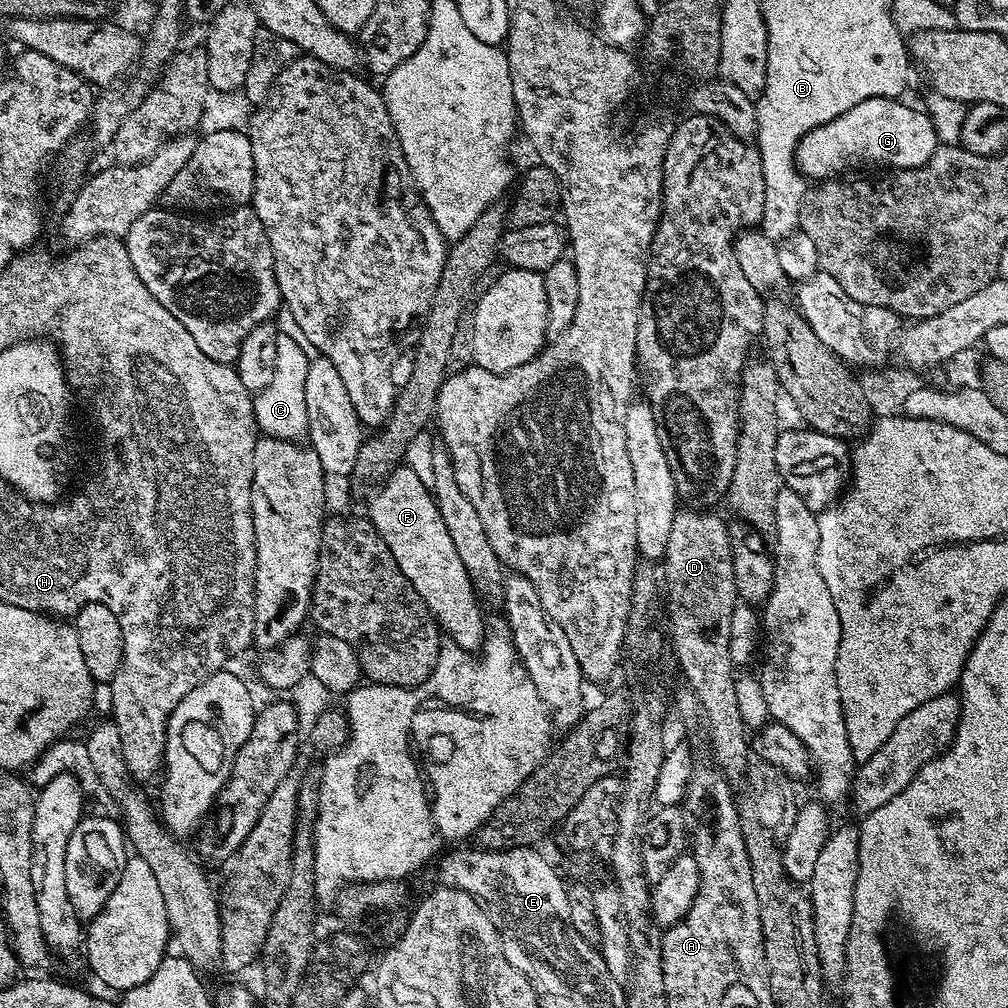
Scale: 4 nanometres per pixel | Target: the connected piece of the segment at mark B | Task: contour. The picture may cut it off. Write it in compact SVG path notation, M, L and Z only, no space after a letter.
M770 26L766 46L766 86L756 100L758 126L754 143L762 158L762 178L766 178L766 202L762 202L762 218L758 228L777 242L785 240L799 229L800 207L810 187L809 181L796 167L796 147L800 139L810 130L846 114L846 110L858 106L858 102L866 102L866 98L899 97L900 91L908 84L908 64L910 65L909 45L898 42L897 34L892 32L892 48L884 48L882 44L872 40L842 40L834 38L834 34L824 32L820 32L820 38L790 34L794 34L790 32L790 26Z

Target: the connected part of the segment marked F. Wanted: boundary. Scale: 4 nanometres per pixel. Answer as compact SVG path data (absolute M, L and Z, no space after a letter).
M398 466L371 496L372 505L366 511L367 519L376 527L382 542L390 546L390 554L394 554L394 562L398 562L398 570L410 578L410 586L418 590L422 602L426 602L443 635L462 650L475 653L486 639L486 620L484 624L484 616L480 613L481 601L476 589L472 587L470 574L466 574L466 566L462 566L462 558L458 558L458 550L454 550L454 542L446 530L446 522L442 522L442 514L438 514L436 500L432 497L425 477L414 474L414 470L407 466Z

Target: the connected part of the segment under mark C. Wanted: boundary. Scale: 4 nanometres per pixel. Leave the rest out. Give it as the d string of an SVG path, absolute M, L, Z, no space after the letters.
M284 330L278 331L278 366L274 366L274 378L266 390L255 393L252 405L256 427L263 435L300 442L308 435L306 370L310 356L304 353L305 345L295 335L292 336L287 336Z

